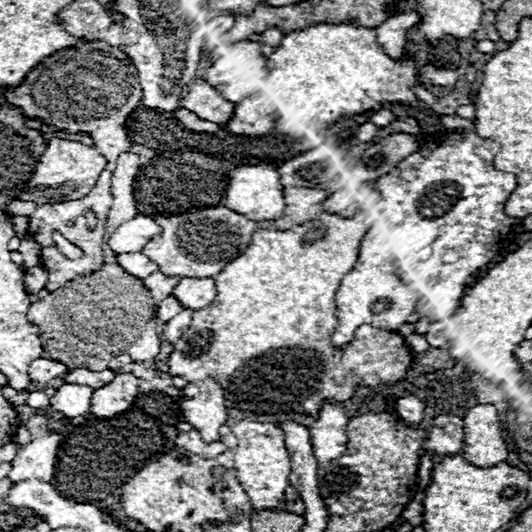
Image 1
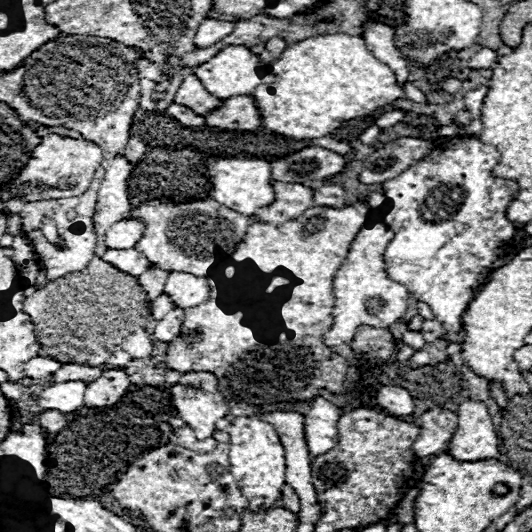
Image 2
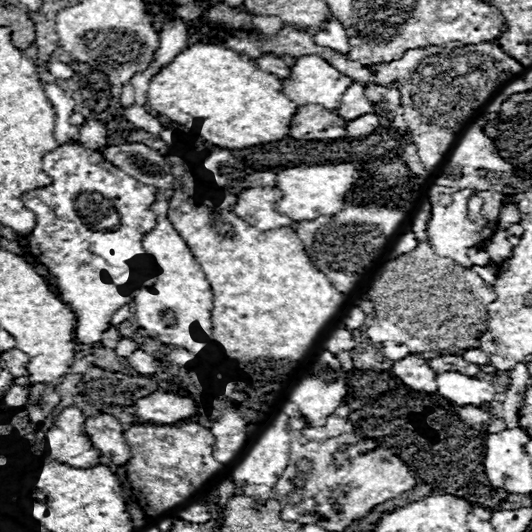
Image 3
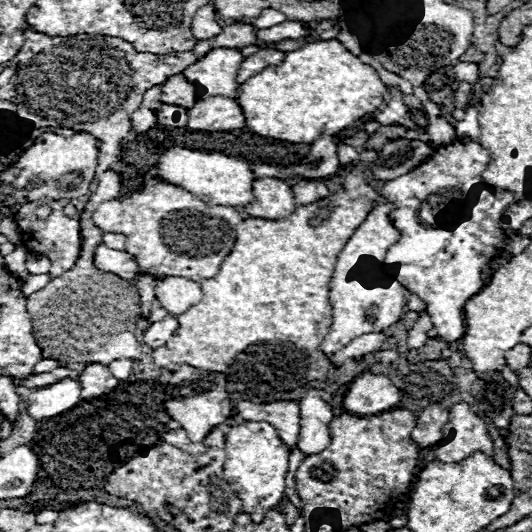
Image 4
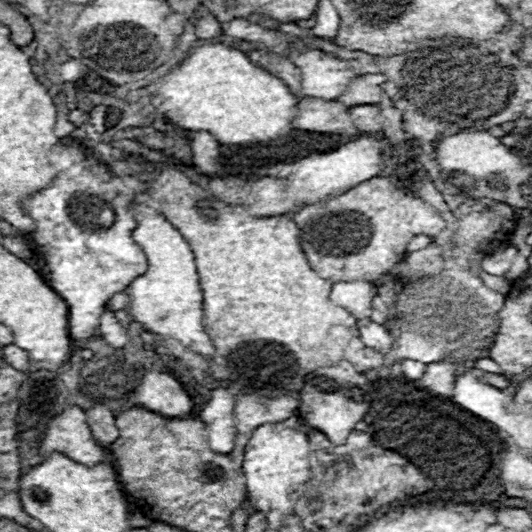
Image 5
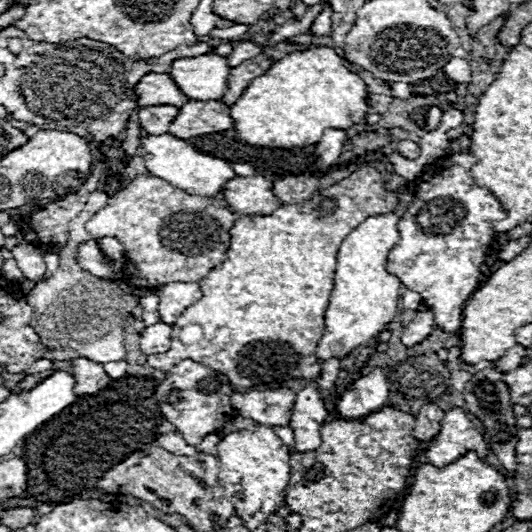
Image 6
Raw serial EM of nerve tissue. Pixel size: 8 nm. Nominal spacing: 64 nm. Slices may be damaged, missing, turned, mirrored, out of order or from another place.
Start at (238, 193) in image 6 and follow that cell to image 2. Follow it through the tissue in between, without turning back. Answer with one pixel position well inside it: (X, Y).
(290, 200)

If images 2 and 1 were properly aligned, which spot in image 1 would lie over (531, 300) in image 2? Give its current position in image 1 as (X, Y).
(527, 295)

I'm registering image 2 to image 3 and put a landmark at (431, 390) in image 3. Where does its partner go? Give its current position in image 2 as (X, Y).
(89, 400)

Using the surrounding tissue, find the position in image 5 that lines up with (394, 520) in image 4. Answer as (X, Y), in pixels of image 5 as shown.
(137, 520)

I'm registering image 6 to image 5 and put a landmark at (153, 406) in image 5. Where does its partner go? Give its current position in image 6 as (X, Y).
(378, 406)

